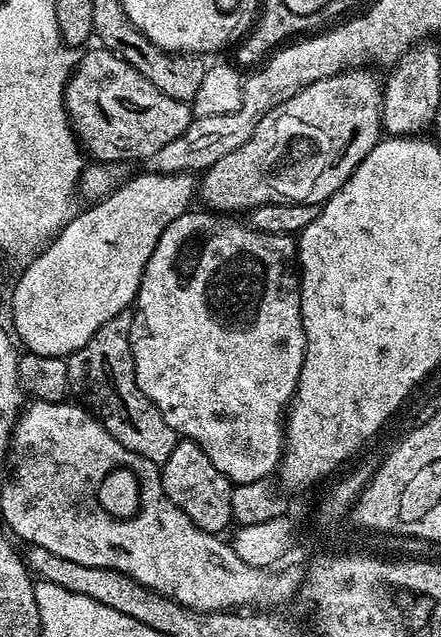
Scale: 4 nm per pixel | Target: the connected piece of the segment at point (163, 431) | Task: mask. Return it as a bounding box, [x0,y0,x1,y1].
[66,312,177,467]

